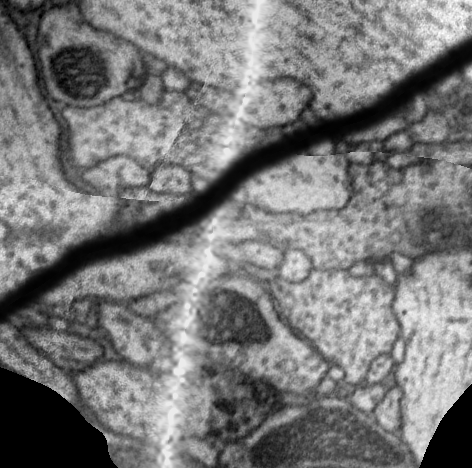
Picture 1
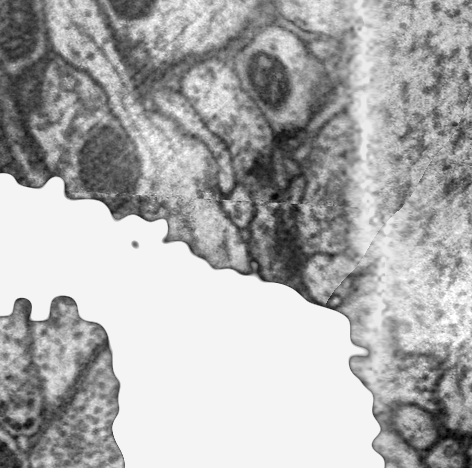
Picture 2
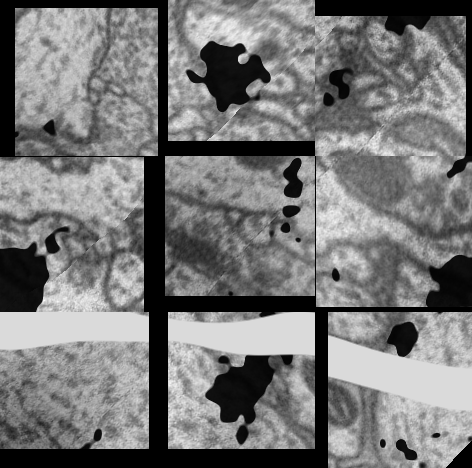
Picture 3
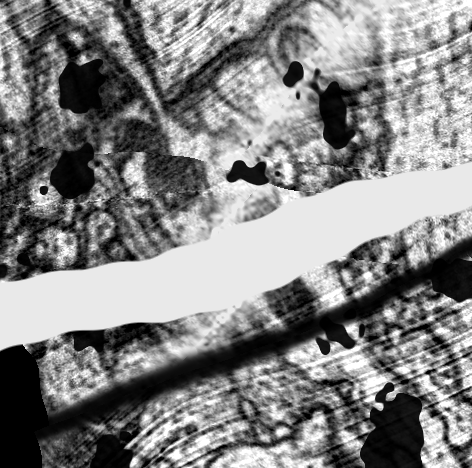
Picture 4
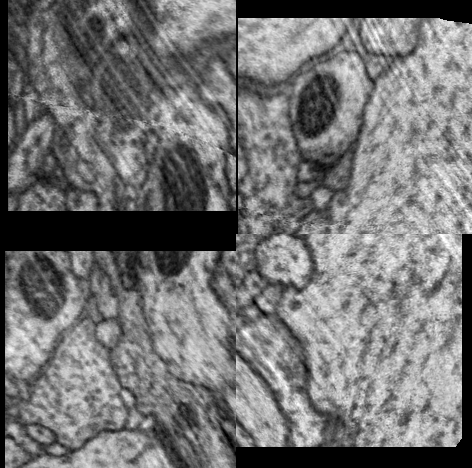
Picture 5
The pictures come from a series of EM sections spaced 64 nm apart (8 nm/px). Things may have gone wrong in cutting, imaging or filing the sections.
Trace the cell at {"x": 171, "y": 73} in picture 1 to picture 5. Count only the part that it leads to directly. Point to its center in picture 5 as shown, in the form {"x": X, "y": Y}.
{"x": 320, "y": 196}

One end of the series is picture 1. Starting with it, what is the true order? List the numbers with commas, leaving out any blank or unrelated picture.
1, 5, 4, 3, 2

